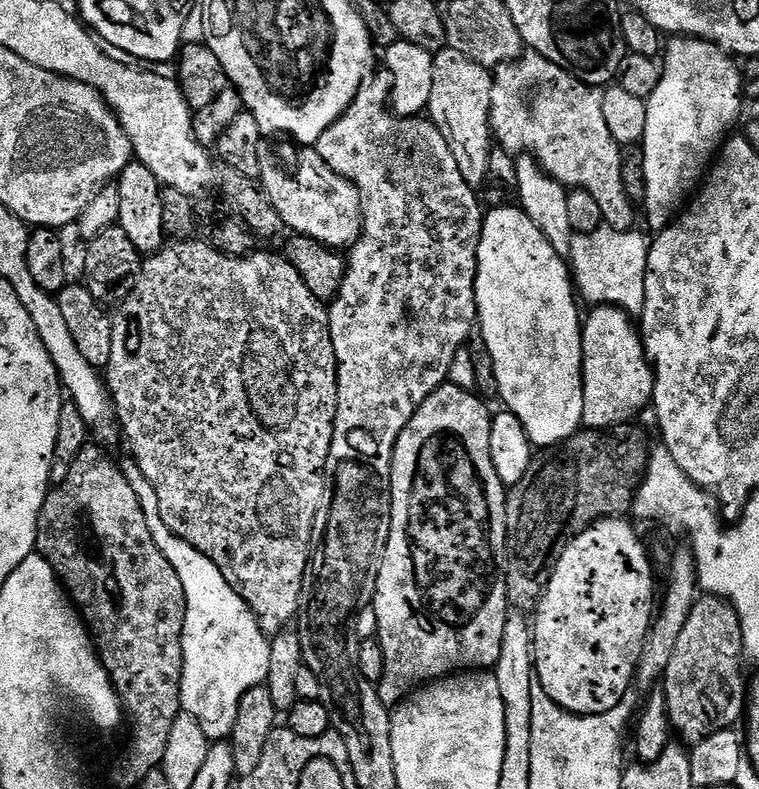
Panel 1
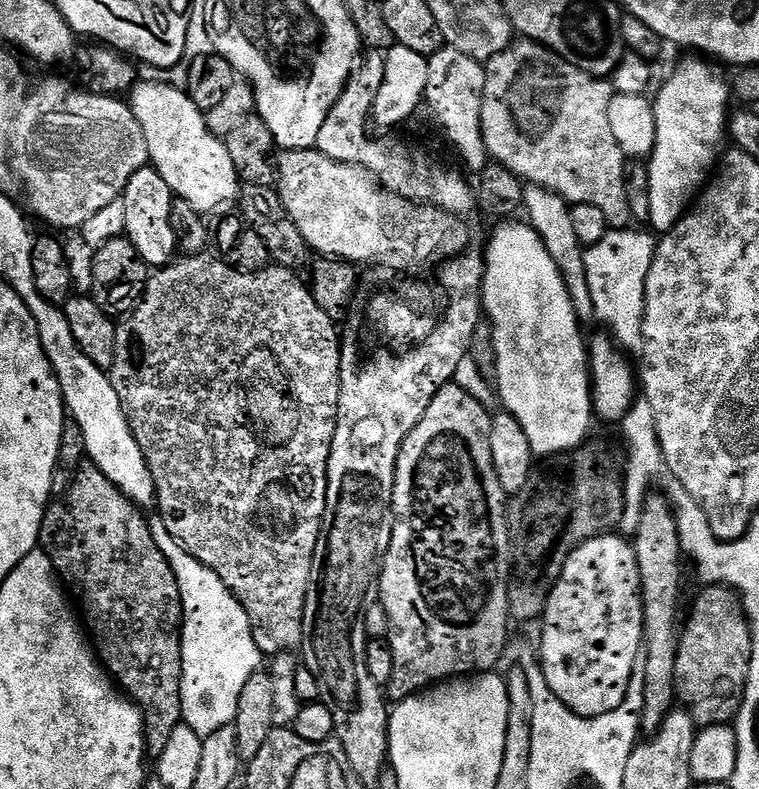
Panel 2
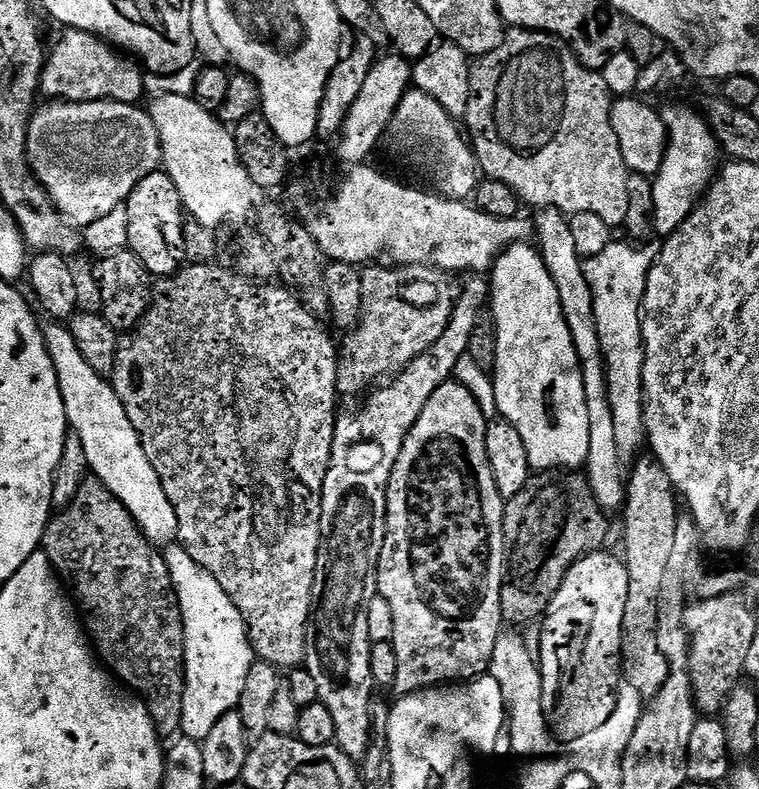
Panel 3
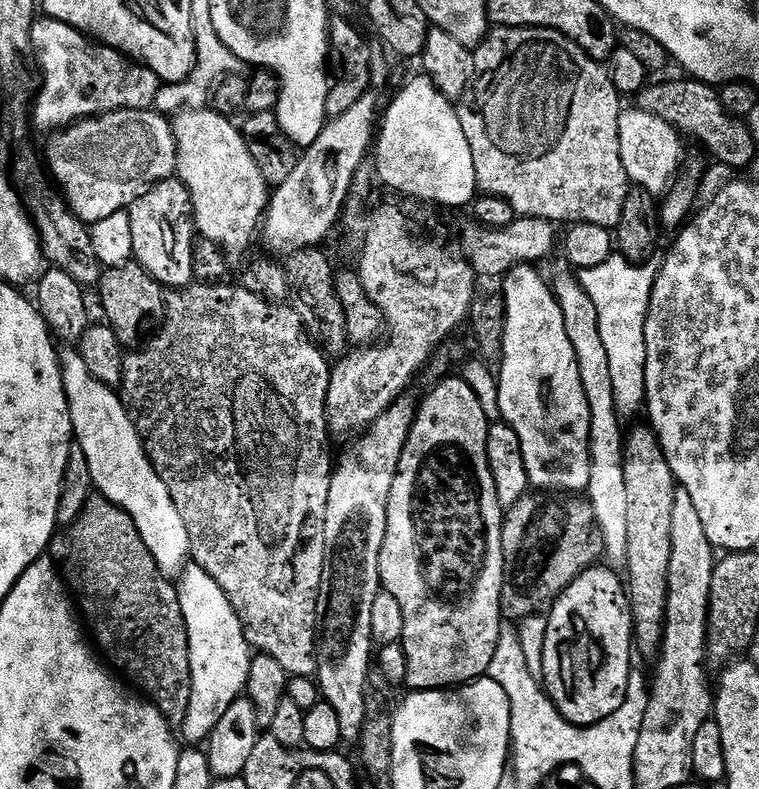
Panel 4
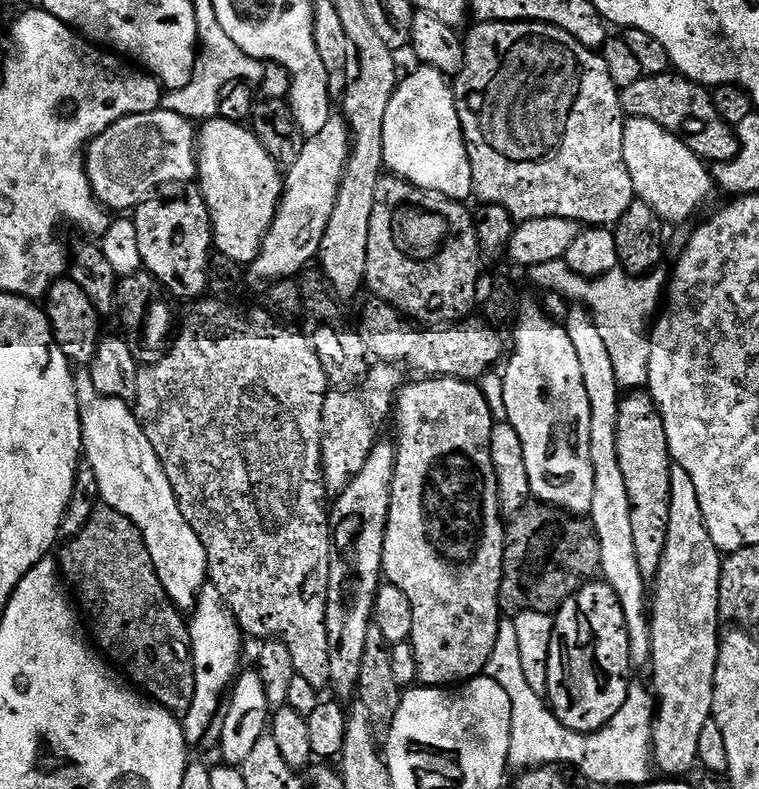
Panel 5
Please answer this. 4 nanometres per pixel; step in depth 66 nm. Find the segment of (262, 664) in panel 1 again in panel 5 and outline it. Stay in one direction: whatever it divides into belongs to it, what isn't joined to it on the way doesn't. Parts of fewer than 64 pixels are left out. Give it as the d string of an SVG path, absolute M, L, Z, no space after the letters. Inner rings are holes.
M206 586L200 592L196 606L190 612L188 638L192 645L194 702L187 714L183 716L182 723L186 743L189 746L196 746L196 744L200 746L203 745L214 718L221 715L222 701L231 689L238 675L238 669L241 667L239 666L240 640L242 641L240 626L232 617L231 610L224 605L224 599L220 597L216 588Z

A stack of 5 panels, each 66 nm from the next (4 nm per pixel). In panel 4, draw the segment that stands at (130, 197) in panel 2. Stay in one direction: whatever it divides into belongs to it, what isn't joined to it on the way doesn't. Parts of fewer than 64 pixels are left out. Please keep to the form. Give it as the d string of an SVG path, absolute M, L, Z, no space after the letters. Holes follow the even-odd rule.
M179 178L162 180L143 192L127 209L130 235L134 237L132 255L165 289L186 288L194 280L192 248L198 239L192 215L192 199L188 187Z

